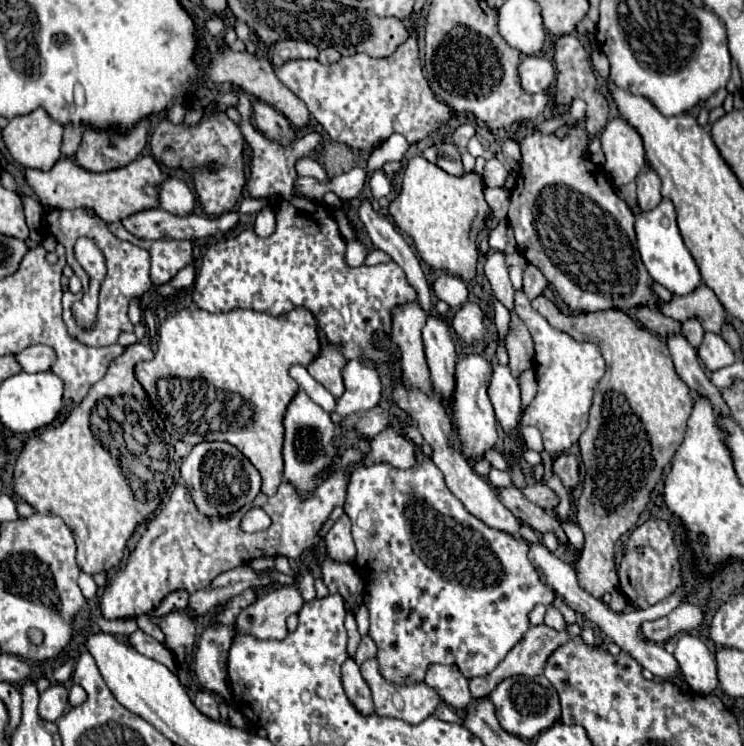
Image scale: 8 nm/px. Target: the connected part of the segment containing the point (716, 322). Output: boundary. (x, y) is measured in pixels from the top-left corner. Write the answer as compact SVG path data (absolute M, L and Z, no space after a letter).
M703 282L685 296L673 296L669 302L661 302L659 312L677 320L685 322L687 318L697 318L705 332L721 332L721 326L727 322L725 308L717 300L715 292L707 288Z

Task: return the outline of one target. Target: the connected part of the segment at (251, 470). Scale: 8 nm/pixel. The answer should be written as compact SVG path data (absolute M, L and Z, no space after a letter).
M201 442L193 446L191 454L181 462L181 480L197 504L197 510L213 518L231 516L233 512L251 504L259 494L257 468L227 442Z

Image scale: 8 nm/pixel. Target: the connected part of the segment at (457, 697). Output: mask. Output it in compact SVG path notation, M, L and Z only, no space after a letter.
M431 664L425 682L437 690L437 694L455 710L465 710L471 704L469 680L459 672L457 666Z

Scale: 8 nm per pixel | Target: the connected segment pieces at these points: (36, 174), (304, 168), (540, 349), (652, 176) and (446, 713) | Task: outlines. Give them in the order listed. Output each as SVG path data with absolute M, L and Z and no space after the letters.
M143 156L127 164L125 168L115 168L109 172L89 172L75 164L73 158L61 158L57 164L49 170L33 170L25 168L25 180L33 188L33 192L39 196L43 206L49 208L91 208L97 216L101 216L105 222L119 222L135 212L155 208L159 206L157 200L157 188L163 182L163 172L159 164L151 156Z
M299 158L295 170L297 170L299 176L311 176L311 178L317 178L317 180L321 180L321 182L327 182L327 174L325 174L325 170L323 170L317 162L313 162L313 160Z
M523 290L515 292L515 312L529 328L535 342L535 374L537 374L537 396L527 406L523 422L535 426L543 434L545 450L551 454L571 450L583 430L587 428L589 408L593 390L605 374L605 360L599 348L591 342L575 342L571 336L555 330L533 306Z
M645 170L637 176L637 194L641 210L653 210L661 202L661 180L653 170Z
M439 704L437 706L437 710L435 710L435 716L439 718L439 720L445 720L445 722L461 722L461 716L457 714L457 712L453 712L447 704Z

